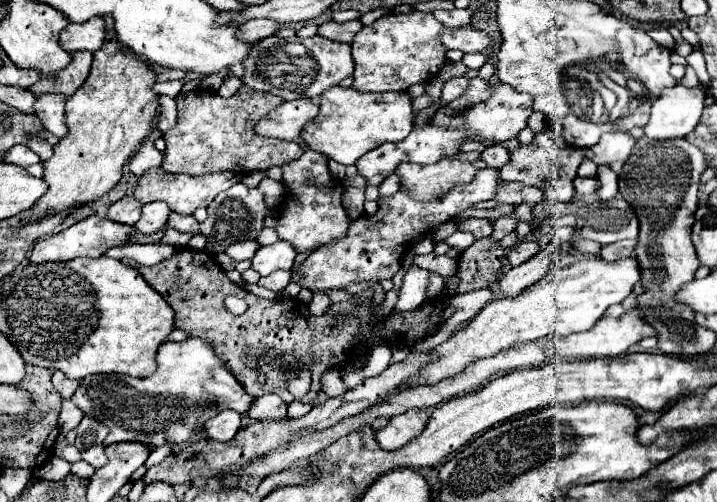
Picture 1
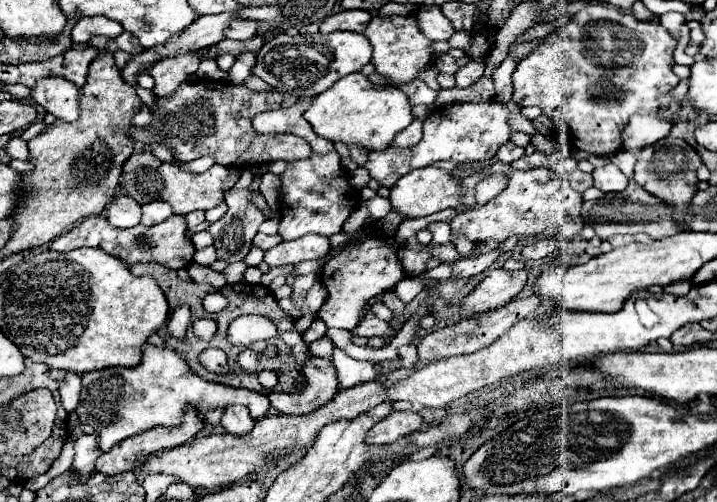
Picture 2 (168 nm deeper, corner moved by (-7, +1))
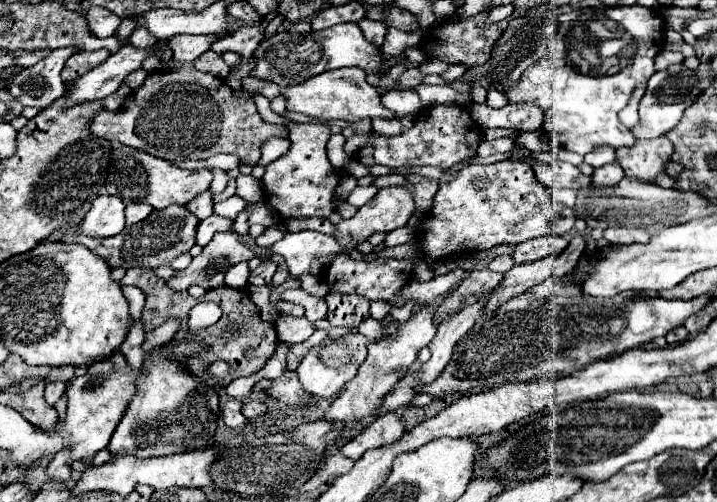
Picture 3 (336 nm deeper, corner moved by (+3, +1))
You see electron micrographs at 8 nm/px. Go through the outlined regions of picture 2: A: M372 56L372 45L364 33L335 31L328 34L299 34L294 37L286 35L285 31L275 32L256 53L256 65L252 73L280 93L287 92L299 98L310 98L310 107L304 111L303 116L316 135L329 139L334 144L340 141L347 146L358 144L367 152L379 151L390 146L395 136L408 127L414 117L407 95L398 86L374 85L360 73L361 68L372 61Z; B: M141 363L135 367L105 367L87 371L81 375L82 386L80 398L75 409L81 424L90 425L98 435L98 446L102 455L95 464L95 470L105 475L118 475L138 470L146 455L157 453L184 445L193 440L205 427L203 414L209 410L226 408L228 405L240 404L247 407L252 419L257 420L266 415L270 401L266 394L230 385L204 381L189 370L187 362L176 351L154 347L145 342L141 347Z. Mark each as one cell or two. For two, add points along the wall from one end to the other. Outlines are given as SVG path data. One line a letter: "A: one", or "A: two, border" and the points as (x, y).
A: two, border (359, 72), (350, 72), (342, 76), (326, 89), (310, 98)
B: two, border (202, 414), (189, 405), (178, 424), (153, 426), (123, 438), (102, 452)

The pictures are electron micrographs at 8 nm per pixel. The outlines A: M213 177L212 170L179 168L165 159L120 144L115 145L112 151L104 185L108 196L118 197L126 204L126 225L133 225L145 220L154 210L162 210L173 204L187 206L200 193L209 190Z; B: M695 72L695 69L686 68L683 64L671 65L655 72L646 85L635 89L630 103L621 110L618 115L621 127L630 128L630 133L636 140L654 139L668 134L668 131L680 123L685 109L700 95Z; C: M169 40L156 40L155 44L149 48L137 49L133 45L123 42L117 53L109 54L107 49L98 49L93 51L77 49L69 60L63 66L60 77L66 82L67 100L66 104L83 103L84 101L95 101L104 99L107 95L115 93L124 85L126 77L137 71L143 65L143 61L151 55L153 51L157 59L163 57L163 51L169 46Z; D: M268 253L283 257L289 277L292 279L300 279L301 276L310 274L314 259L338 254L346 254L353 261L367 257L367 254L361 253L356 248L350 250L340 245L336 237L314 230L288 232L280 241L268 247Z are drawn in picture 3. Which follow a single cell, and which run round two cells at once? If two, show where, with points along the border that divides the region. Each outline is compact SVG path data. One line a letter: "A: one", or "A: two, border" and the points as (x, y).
A: two, border (126, 204), (145, 202), (153, 210)
B: two, border (645, 85), (637, 105), (638, 120), (630, 128)
C: two, border (110, 54), (99, 64), (66, 82)
D: one

